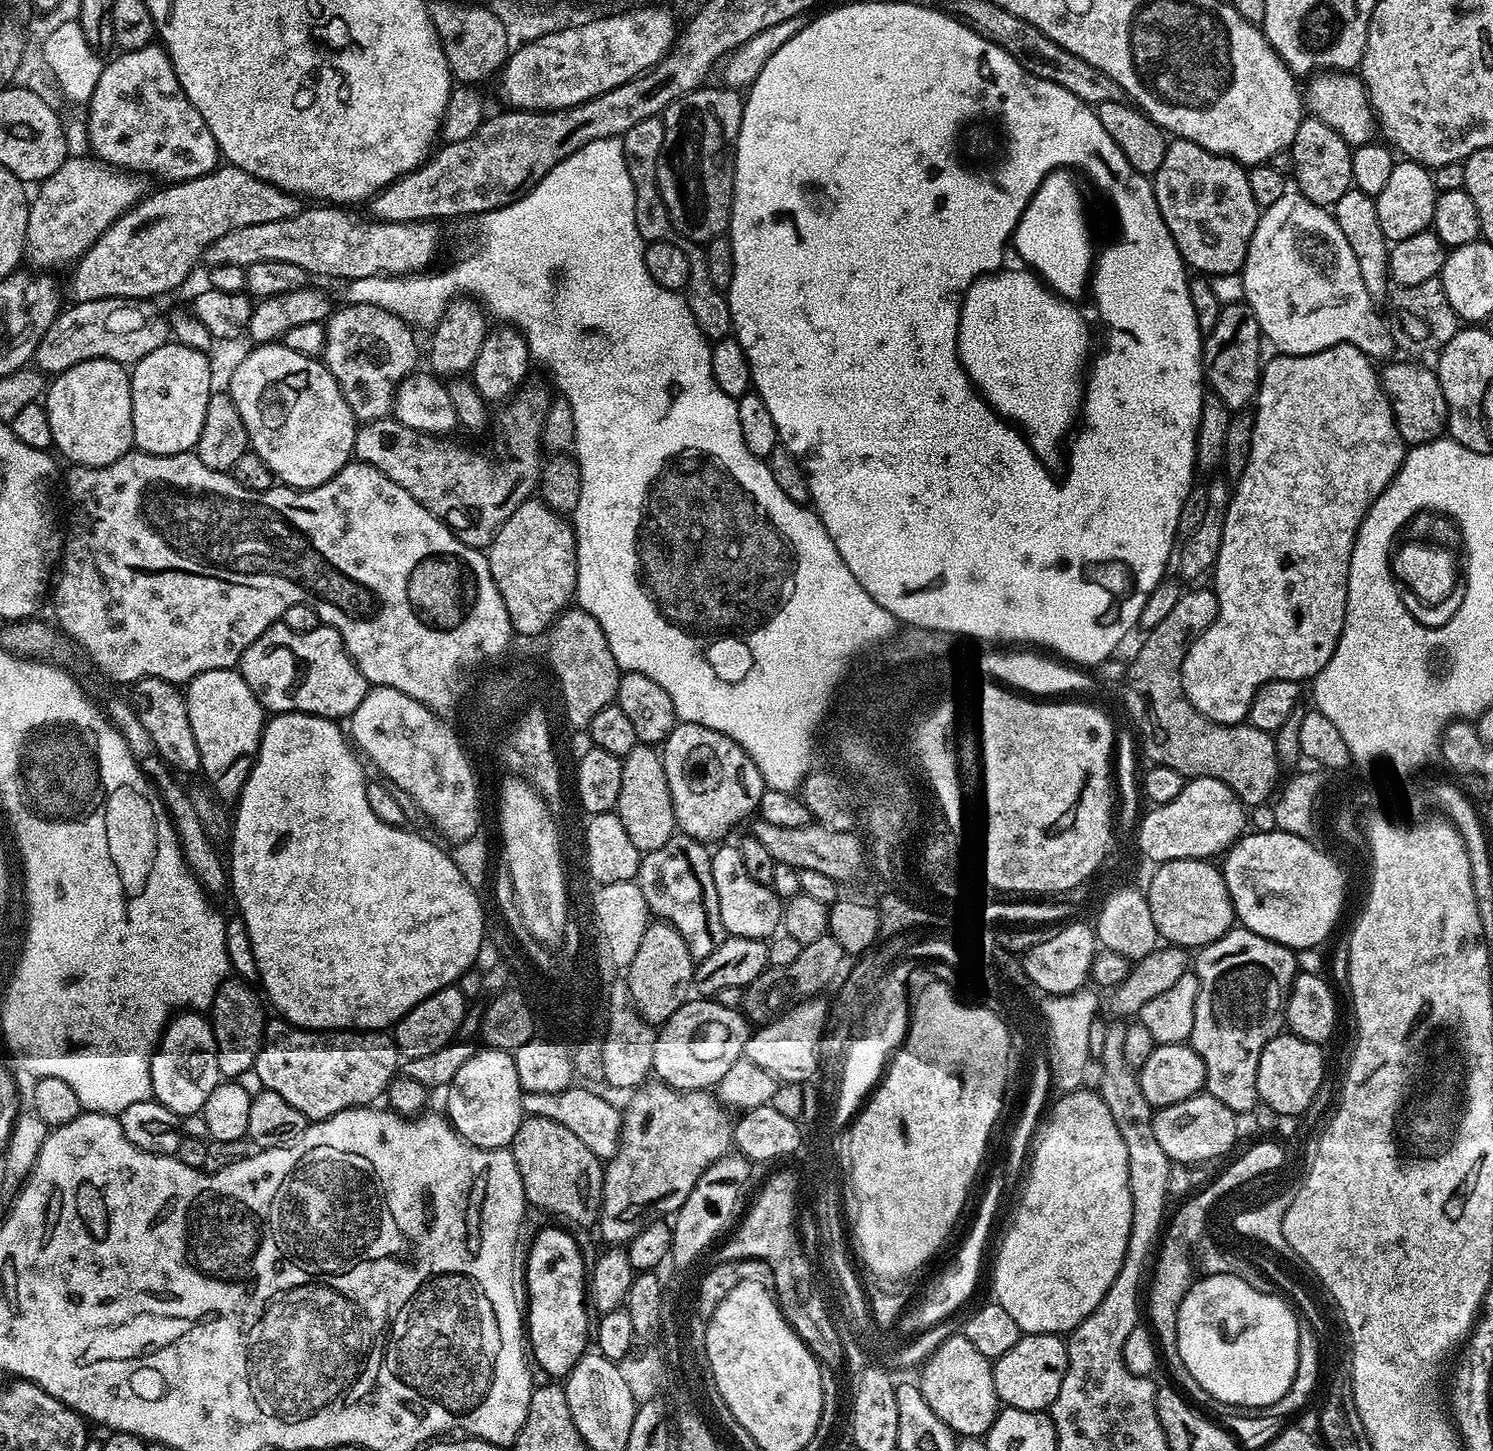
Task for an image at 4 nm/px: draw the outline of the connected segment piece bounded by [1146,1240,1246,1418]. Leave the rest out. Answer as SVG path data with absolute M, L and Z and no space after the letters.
M1165 1240L1165 1242L1168 1243L1168 1252L1158 1252L1154 1260L1154 1267L1150 1272L1150 1283L1146 1288L1146 1320L1149 1320L1147 1323L1158 1341L1158 1348L1162 1353L1163 1363L1164 1360L1168 1363L1168 1372L1172 1375L1173 1380L1171 1380L1171 1383L1193 1405L1201 1406L1200 1404L1205 1404L1209 1408L1209 1410L1207 1409L1209 1413L1217 1412L1217 1414L1212 1413L1217 1417L1227 1418L1233 1416L1234 1418L1242 1418L1246 1415L1245 1409L1226 1402L1218 1402L1218 1398L1206 1394L1206 1390L1202 1390L1202 1386L1198 1386L1198 1382L1194 1382L1194 1378L1188 1373L1186 1366L1180 1360L1178 1342L1176 1341L1176 1319L1178 1318L1178 1310L1180 1309L1182 1298L1188 1293L1188 1287L1194 1281L1188 1276L1188 1258L1184 1258L1186 1262L1174 1262L1174 1260L1178 1260L1180 1254L1188 1256L1188 1248L1180 1248L1180 1240Z

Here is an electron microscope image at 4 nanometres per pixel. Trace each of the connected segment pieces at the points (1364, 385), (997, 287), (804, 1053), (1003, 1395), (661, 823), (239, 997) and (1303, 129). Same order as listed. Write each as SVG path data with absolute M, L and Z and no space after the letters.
M1335 344L1326 350L1305 356L1276 354L1273 357L1269 364L1267 361L1263 365L1260 374L1260 390L1254 401L1253 445L1250 446L1246 468L1235 481L1234 491L1231 493L1229 509L1226 510L1225 529L1222 530L1221 549L1218 550L1214 567L1216 574L1214 591L1220 609L1216 621L1194 643L1187 645L1184 667L1180 669L1180 681L1186 698L1207 720L1212 720L1216 724L1238 724L1247 721L1250 702L1257 690L1266 682L1271 680L1308 682L1323 670L1326 662L1330 662L1338 646L1338 638L1344 629L1350 554L1354 550L1362 518L1366 518L1370 506L1382 494L1382 490L1390 486L1398 470L1406 463L1406 445L1396 425L1392 403L1388 401L1388 395L1384 392L1381 373L1365 352L1358 350L1353 344Z
M1004 271L980 277L964 293L960 301L956 353L973 388L984 397L992 411L1023 433L1032 452L1044 465L1053 466L1059 460L1061 463L1060 443L1069 439L1072 423L1075 420L1077 423L1082 412L1086 391L1084 367L1090 364L1088 347L1092 344L1092 336L1083 314L1076 309L1079 307L1056 295L1035 272Z
M805 998L781 1012L775 1020L757 1027L748 1037L743 1059L757 1063L783 1083L811 1081L820 1067L820 1041L825 1035L824 1022L829 1019L829 1005L818 999Z
M1051 1332L1021 1335L1020 1340L992 1366L994 1390L1001 1405L1031 1412L1051 1409L1054 1398L1058 1398L1058 1390L1062 1390L1067 1365L1068 1345L1059 1335Z
M637 742L634 750L626 754L620 762L622 766L622 790L618 790L618 802L614 809L622 822L630 842L634 842L641 854L658 850L677 831L674 802L670 798L670 782L666 782L664 757L651 744Z
M229 978L220 984L215 994L214 1002L210 1009L212 1032L215 1034L216 1050L218 1054L218 1066L221 1075L228 1080L236 1080L240 1075L248 1073L255 1067L257 1055L264 1040L264 1026L266 1015L260 1002L261 997L251 989L252 986L240 978Z
M1315 118L1300 121L1298 134L1294 134L1291 146L1293 154L1292 172L1296 176L1295 187L1301 196L1314 202L1319 208L1335 206L1338 198L1353 187L1352 182L1352 148L1326 122Z

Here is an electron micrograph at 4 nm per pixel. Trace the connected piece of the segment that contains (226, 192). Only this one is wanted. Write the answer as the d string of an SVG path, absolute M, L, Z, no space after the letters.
M231 166L217 167L216 171L199 176L193 180L183 180L180 184L168 184L161 192L156 192L153 196L145 195L131 210L117 218L116 221L109 226L104 233L101 234L99 240L89 246L88 251L75 261L74 269L76 273L72 276L72 292L76 295L77 301L82 300L101 300L102 298L126 298L127 300L152 300L160 296L163 292L168 292L171 288L176 288L188 275L192 272L192 267L197 263L201 263L204 250L209 248L214 242L218 242L218 238L222 238L222 234L230 234L230 230L238 230L242 226L258 226L261 222L282 222L282 218L290 218L298 210L297 197L290 192L283 192L278 186L274 186L270 182L262 182L258 178L254 178L250 174L246 174L246 170L241 168L233 168Z

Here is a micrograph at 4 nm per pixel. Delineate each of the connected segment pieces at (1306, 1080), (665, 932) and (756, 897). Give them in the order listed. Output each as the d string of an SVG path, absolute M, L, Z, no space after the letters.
M1291 1034L1274 1037L1262 1050L1262 1058L1258 1062L1256 1081L1263 1107L1268 1107L1276 1116L1303 1117L1318 1091L1319 1083L1326 1076L1324 1051L1321 1045L1311 1044Z
M649 923L646 934L642 934L638 954L634 954L634 962L626 968L628 994L641 1018L653 1026L659 1026L688 1003L693 967L692 955L682 936L666 923Z
M721 843L712 852L714 890L718 890L718 914L722 914L722 926L728 936L767 941L782 924L782 900L769 885L754 882L742 862L739 847Z

